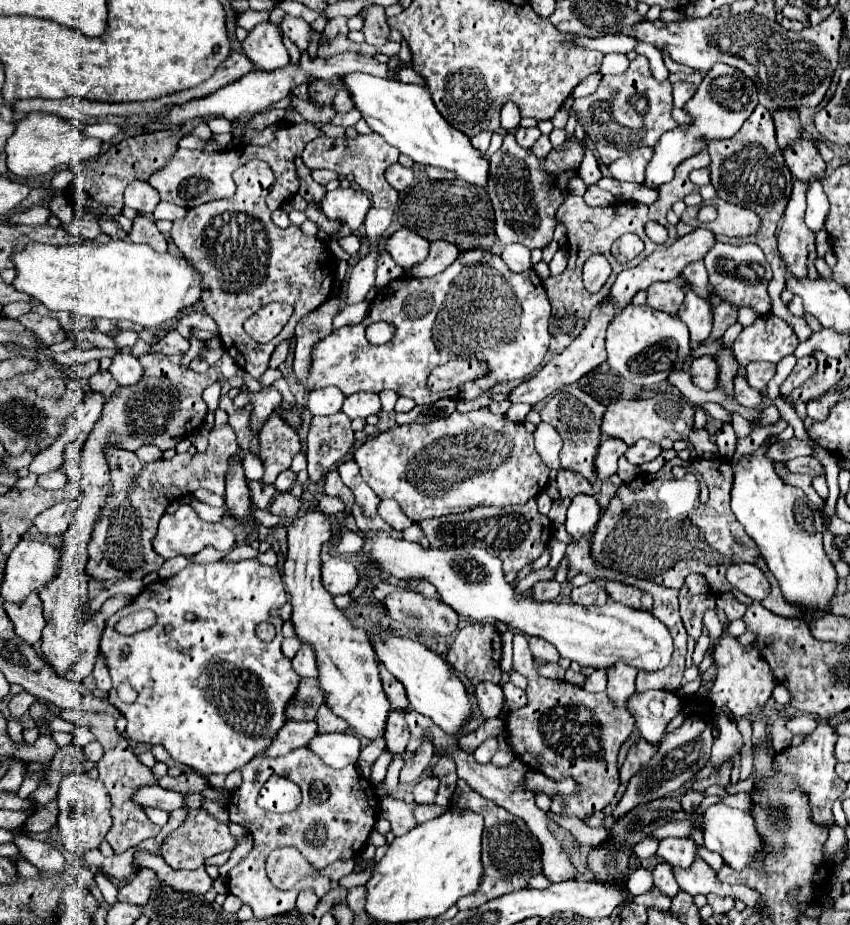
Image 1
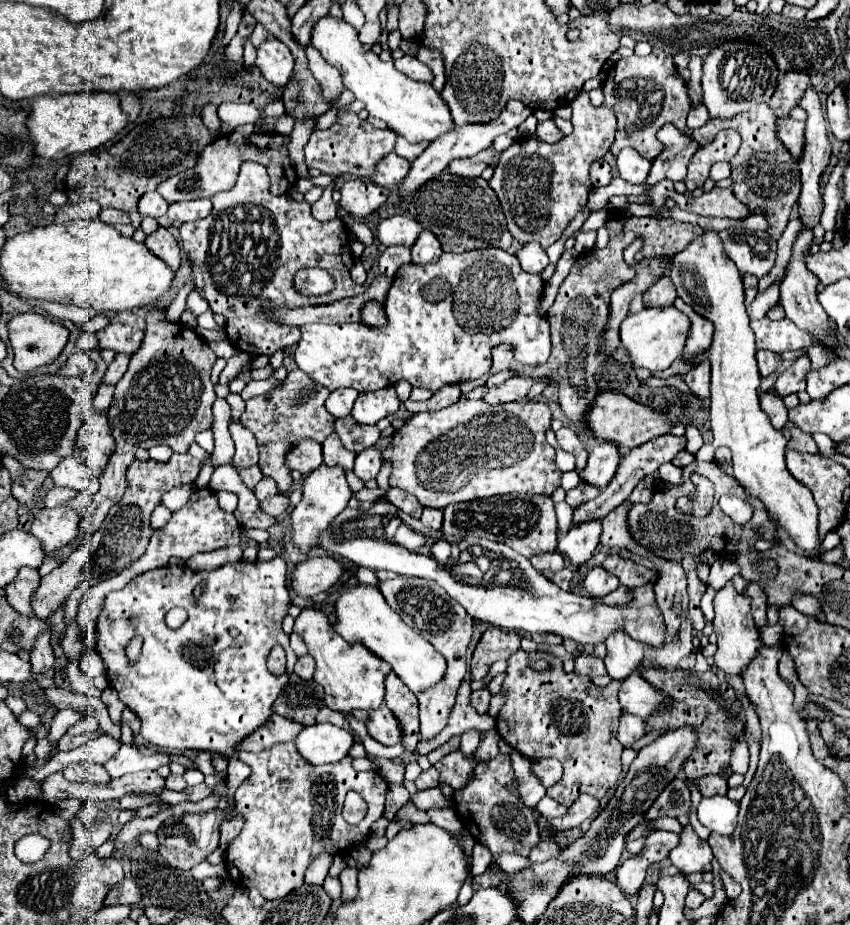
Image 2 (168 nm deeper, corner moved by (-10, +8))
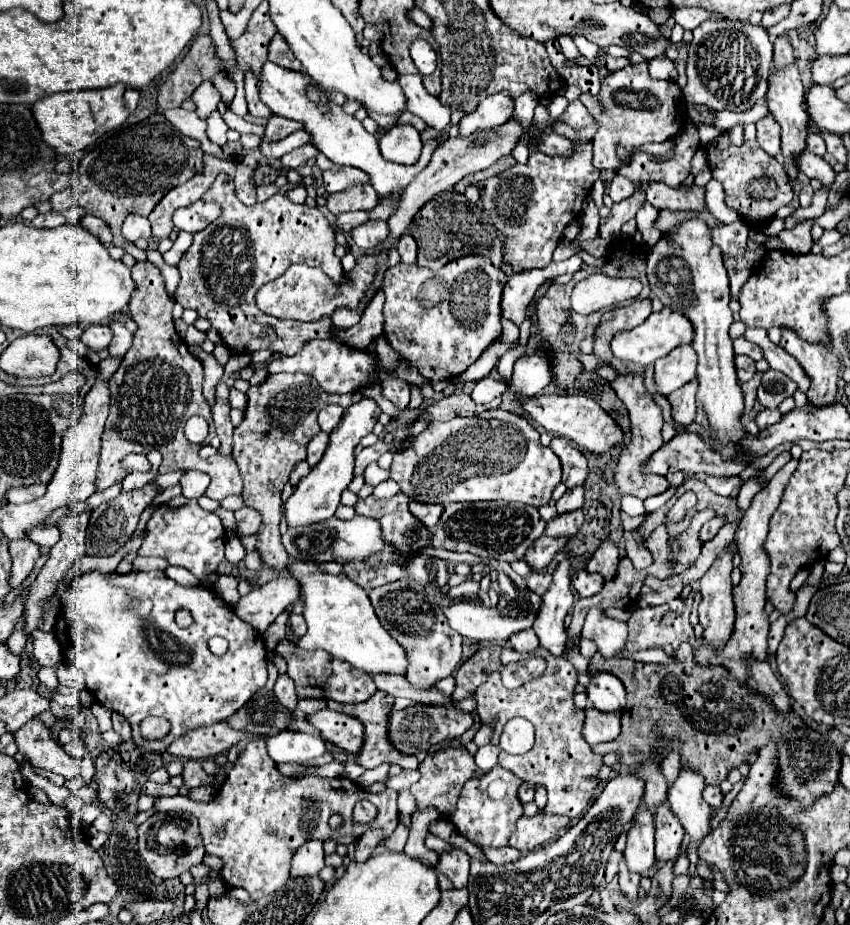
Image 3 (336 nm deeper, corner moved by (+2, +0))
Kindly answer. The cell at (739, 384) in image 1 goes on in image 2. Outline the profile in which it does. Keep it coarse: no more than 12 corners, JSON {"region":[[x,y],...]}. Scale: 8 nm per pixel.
{"region":[[774,392],[760,394],[760,406],[772,426],[782,430],[788,408]]}

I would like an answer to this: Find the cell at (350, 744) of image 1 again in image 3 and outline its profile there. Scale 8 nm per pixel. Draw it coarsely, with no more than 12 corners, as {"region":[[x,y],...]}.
{"region":[[284,730],[266,740],[276,764],[310,762],[322,736]]}

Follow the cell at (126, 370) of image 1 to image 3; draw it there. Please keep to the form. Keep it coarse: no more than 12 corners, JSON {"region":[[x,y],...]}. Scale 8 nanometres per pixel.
{"region":[[88,326],[80,338],[90,350],[106,350],[110,326]]}

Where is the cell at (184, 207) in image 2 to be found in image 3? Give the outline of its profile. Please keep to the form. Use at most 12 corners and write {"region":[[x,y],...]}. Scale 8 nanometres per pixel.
{"region":[[198,200],[178,208],[174,228],[194,234],[214,222],[218,204]]}

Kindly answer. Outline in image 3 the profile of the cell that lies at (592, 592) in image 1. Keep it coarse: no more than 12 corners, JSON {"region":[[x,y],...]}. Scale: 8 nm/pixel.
{"region":[[578,570],[572,586],[580,598],[602,590],[600,574]]}

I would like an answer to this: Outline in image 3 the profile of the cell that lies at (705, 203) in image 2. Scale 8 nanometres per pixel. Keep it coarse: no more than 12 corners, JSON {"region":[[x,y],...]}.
{"region":[[670,188],[646,190],[656,210],[706,212],[704,188]]}

